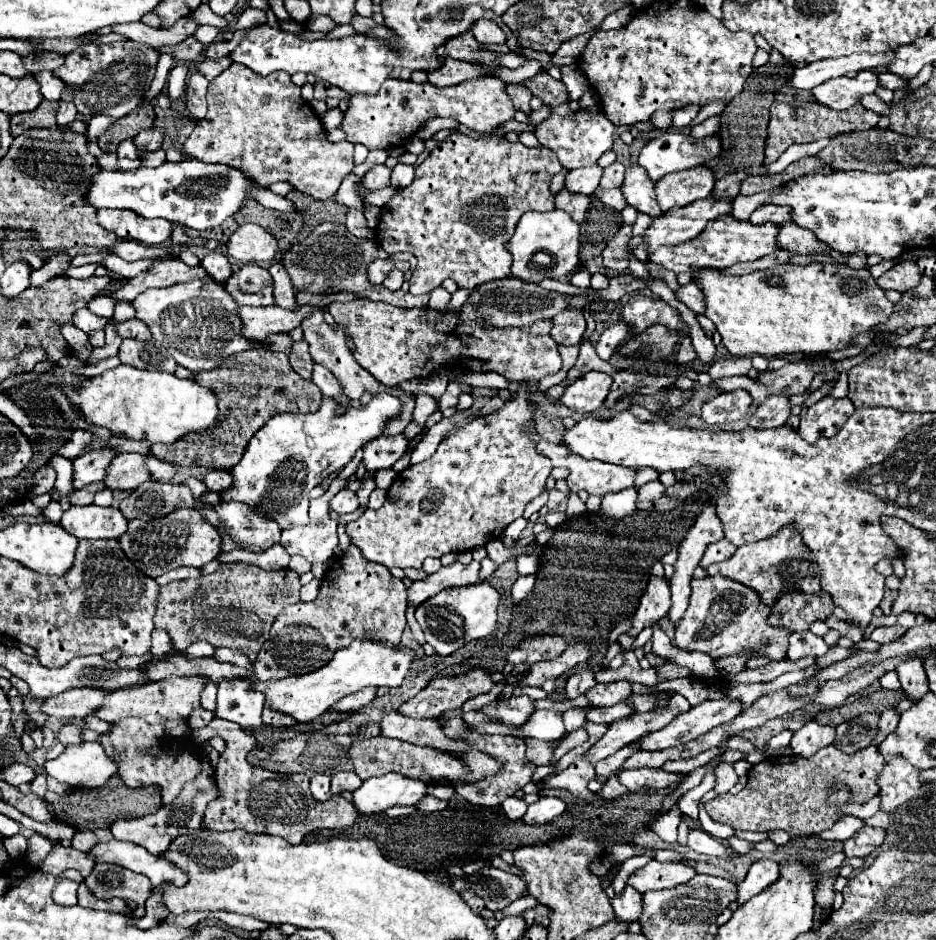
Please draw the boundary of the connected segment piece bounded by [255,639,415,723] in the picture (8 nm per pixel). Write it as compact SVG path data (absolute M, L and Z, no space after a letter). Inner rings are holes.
M373 639L353 641L349 647L337 651L333 659L309 675L279 679L279 681L257 681L255 689L267 695L267 705L295 717L301 723L313 721L323 715L341 697L351 695L365 687L399 687L415 661L415 651L405 645L385 647L385 643L375 643Z

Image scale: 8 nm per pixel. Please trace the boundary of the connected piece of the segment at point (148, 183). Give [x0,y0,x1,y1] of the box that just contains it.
[85,159,259,231]

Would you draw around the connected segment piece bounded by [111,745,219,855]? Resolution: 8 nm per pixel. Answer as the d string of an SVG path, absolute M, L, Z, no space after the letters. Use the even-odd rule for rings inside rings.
M203 745L203 773L197 777L195 783L185 785L185 789L179 793L179 797L173 803L173 809L165 809L161 807L157 813L139 817L139 819L117 819L117 823L111 825L111 833L117 841L131 841L135 845L145 847L151 855L159 855L163 851L167 851L169 843L179 837L179 835L187 835L193 833L193 829L199 829L203 823L203 813L209 801L213 801L217 797L217 787L211 783L211 775L215 773L217 767L217 759L219 753L211 747L211 745Z

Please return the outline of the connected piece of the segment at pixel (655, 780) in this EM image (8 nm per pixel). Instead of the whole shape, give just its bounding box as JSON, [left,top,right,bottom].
[617,769,681,791]

